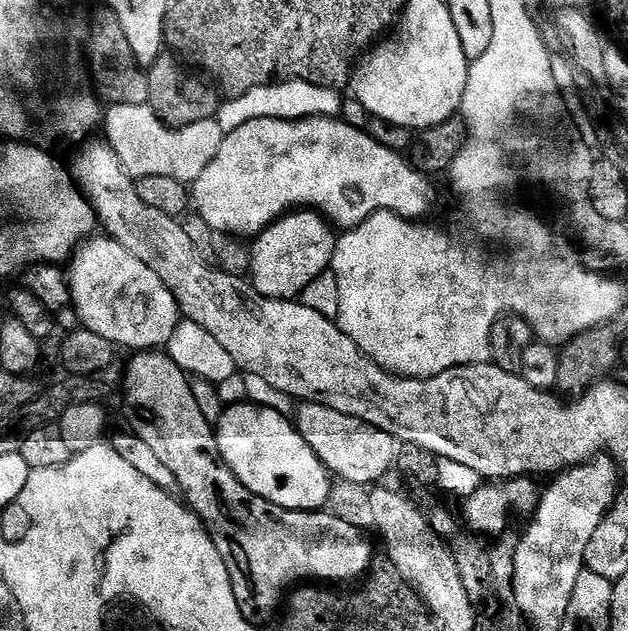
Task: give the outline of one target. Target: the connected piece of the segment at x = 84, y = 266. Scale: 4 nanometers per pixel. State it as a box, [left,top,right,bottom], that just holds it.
[70,239,182,350]

